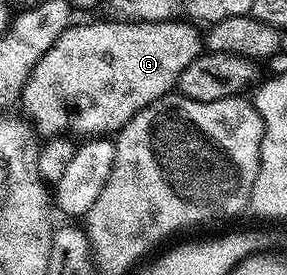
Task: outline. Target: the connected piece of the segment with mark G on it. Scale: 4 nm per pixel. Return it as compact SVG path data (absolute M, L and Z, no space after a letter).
M173 18L166 22L156 23L128 23L125 21L109 21L110 23L75 22L64 33L60 33L60 37L54 42L52 49L48 49L48 53L44 53L44 57L40 57L40 61L36 61L36 67L32 69L32 73L22 89L20 108L22 107L23 112L21 112L21 114L28 120L30 127L42 137L72 137L70 135L106 137L111 133L121 131L128 121L132 121L132 117L136 113L140 113L140 109L152 105L152 101L163 99L164 96L171 94L178 86L180 73L184 73L184 69L188 69L188 65L192 65L192 61L196 61L196 57L203 54L203 32L201 30L198 32L197 29L193 27L193 25L195 26L193 22L190 22L190 24L180 23L179 21L180 20Z

